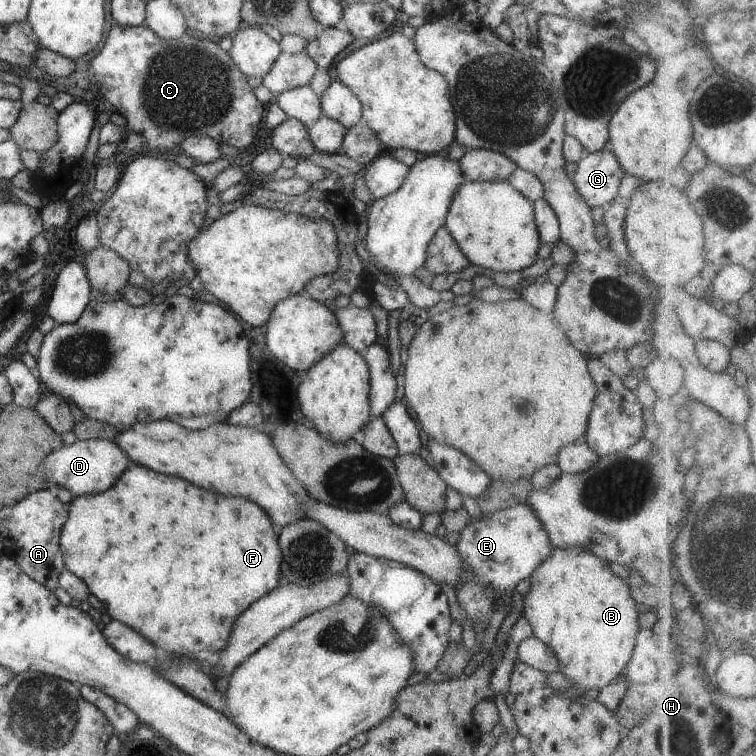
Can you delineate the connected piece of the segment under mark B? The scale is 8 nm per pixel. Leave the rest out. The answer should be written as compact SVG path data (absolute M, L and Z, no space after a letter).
M553 548L552 554L530 576L530 591L523 598L521 616L530 623L533 637L554 652L558 658L558 672L569 679L571 688L587 688L588 694L592 695L625 674L636 646L636 636L641 630L638 618L642 602L636 581L619 578L612 572L610 564L588 550Z

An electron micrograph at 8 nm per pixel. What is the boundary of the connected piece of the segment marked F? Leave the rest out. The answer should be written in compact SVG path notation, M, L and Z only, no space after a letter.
M130 462L114 486L100 494L78 496L69 503L68 511L68 520L62 528L59 539L65 568L86 584L90 594L104 604L103 610L111 616L112 620L126 624L170 656L190 657L202 651L218 653L224 650L228 646L228 638L236 618L248 606L275 590L280 582L278 579L281 574L283 555L277 540L278 531L273 527L270 518L266 516L266 512L258 504L246 498L220 496L214 492L206 492L186 480L166 476Z

